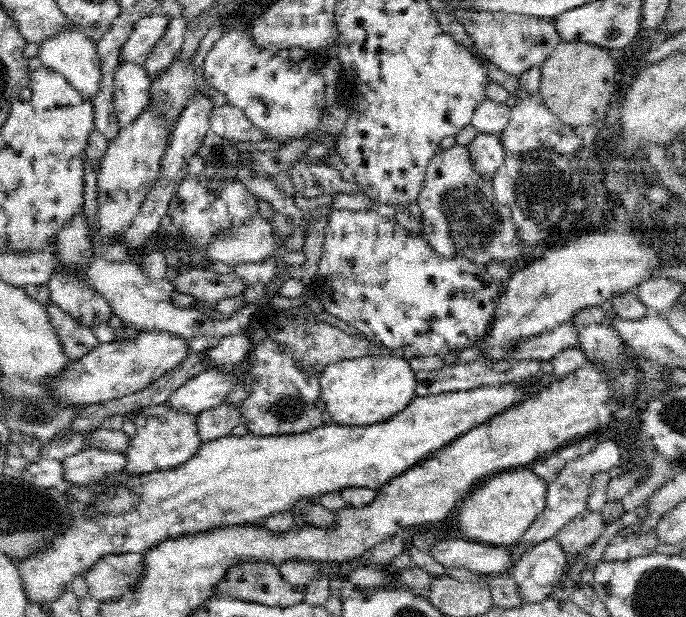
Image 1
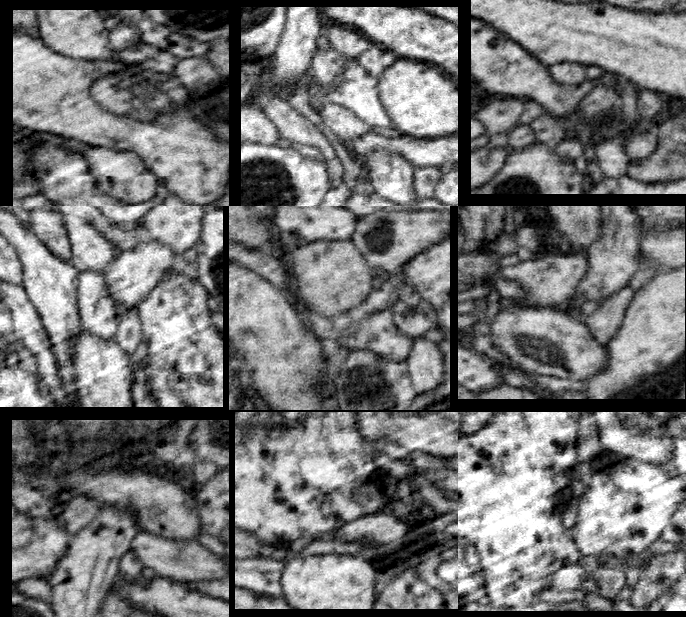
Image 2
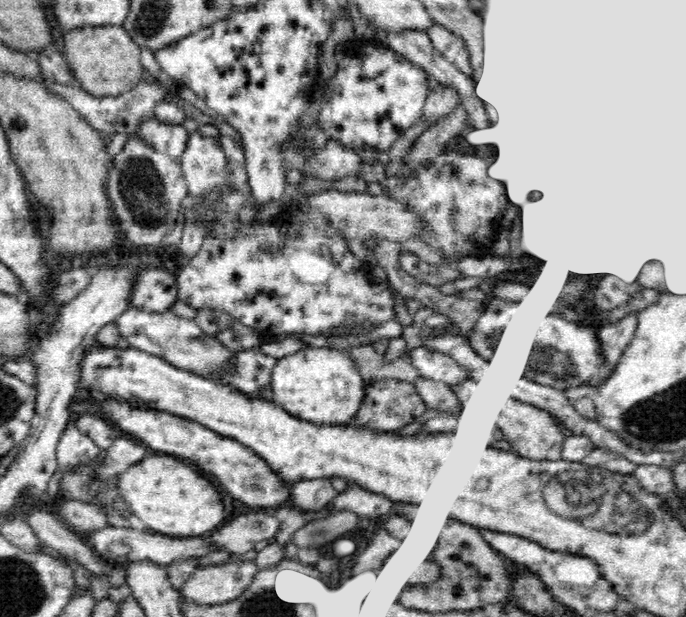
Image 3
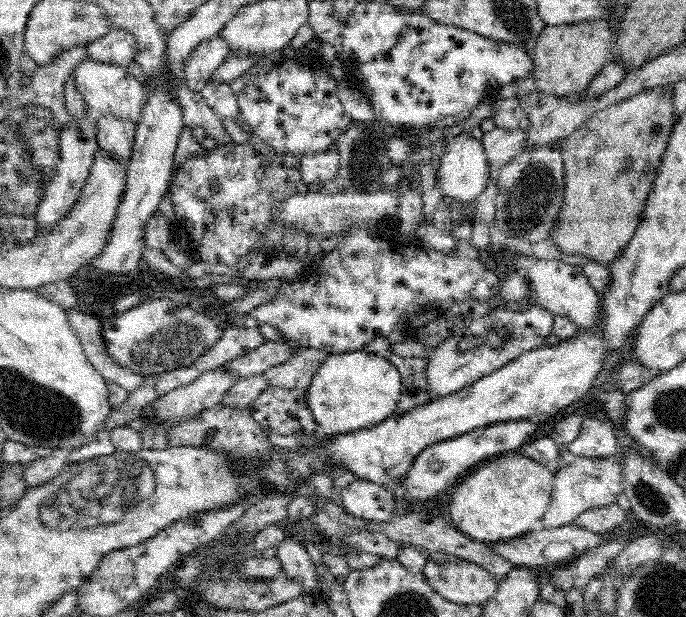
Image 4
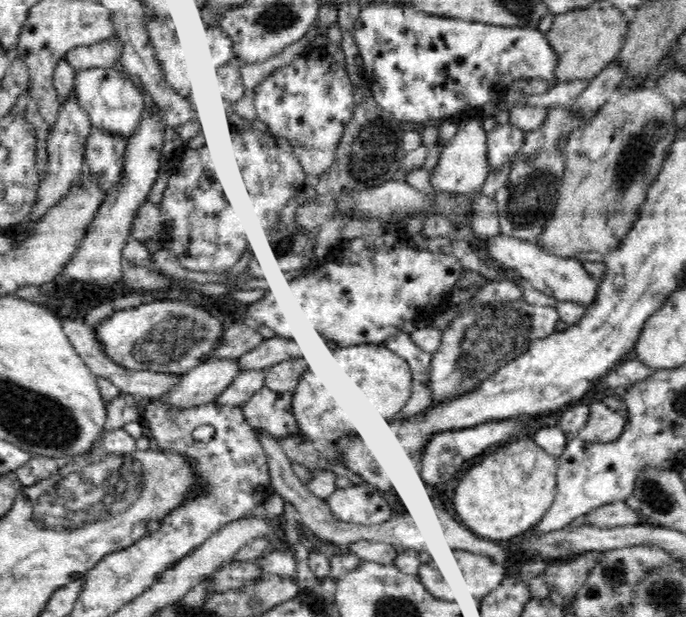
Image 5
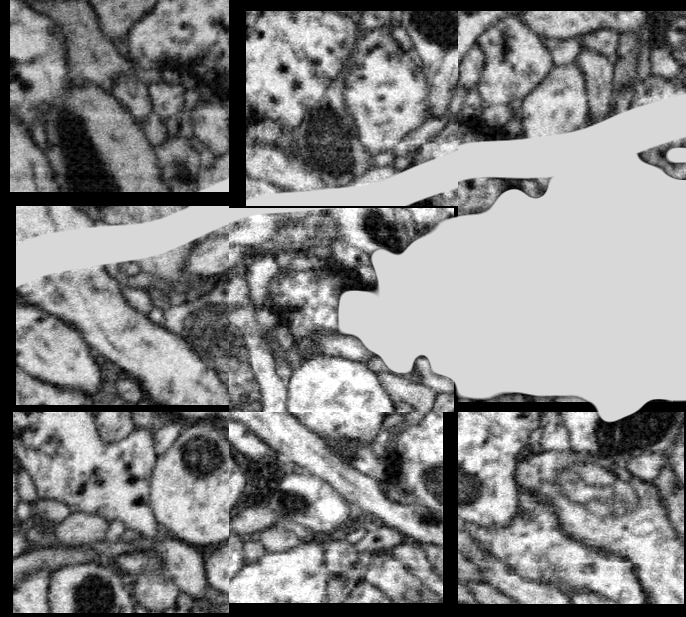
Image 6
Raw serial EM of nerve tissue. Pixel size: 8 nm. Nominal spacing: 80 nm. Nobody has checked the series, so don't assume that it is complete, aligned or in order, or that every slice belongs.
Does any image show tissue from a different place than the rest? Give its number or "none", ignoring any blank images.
none

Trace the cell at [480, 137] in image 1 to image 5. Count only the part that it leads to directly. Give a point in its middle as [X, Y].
[464, 164]

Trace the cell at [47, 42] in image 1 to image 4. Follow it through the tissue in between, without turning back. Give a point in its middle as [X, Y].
[109, 90]

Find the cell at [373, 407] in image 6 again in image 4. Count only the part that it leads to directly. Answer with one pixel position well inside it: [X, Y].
[353, 390]

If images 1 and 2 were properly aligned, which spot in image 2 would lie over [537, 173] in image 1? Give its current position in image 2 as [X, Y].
[369, 377]

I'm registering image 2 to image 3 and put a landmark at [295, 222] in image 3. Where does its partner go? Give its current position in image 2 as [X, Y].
[311, 424]

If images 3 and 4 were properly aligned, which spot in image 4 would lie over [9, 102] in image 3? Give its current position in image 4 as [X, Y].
[668, 106]

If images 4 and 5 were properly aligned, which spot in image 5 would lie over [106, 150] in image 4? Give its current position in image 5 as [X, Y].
[95, 155]

